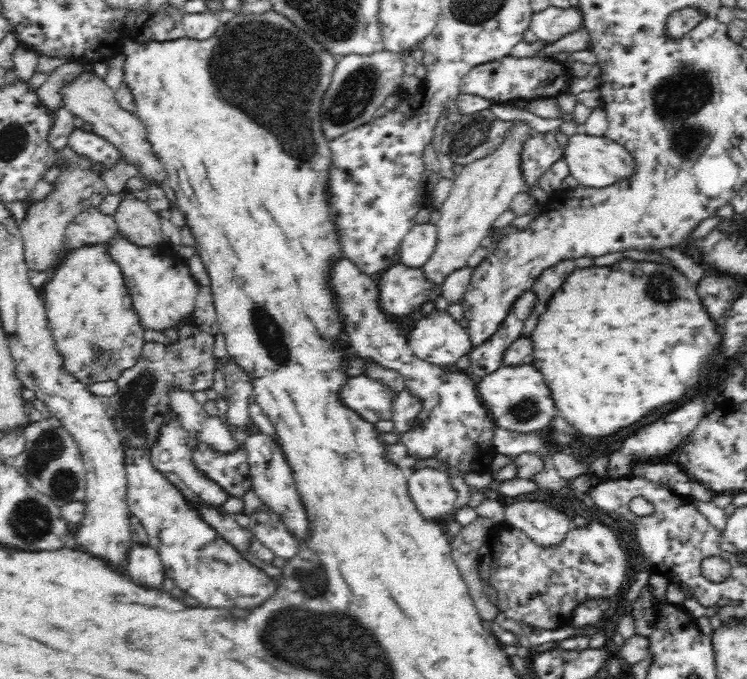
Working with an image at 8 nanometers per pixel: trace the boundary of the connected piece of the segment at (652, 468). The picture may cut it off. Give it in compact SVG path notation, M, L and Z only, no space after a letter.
M640 463L633 466L632 474L644 476L646 480L666 485L678 495L690 495L692 477L676 463Z

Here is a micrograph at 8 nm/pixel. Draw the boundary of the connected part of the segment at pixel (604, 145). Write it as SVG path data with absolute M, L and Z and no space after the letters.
M577 132L569 138L562 159L568 164L570 175L586 188L606 188L612 184L628 182L638 174L638 164L629 149L606 136Z

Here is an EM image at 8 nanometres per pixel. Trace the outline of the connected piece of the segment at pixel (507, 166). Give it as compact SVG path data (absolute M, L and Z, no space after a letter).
M510 120L506 132L502 134L498 148L478 161L464 165L462 172L453 182L445 202L439 209L437 221L437 243L433 255L423 264L428 280L437 284L437 290L430 300L441 295L441 284L446 275L468 265L468 258L480 248L480 242L486 238L490 226L502 212L510 209L517 194L529 193L530 186L522 173L522 149L525 142L535 131L522 120Z

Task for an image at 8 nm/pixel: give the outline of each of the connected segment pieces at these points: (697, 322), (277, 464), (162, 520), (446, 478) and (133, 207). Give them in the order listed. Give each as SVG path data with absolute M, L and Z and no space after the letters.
M632 259L622 260L614 266L604 266L604 268L582 268L574 270L568 280L562 284L562 288L556 292L556 296L550 300L546 312L540 316L538 326L532 332L532 342L534 342L534 366L546 376L546 384L550 384L554 402L558 404L559 416L565 418L580 434L590 436L590 438L604 438L612 436L622 428L628 428L648 414L656 412L662 406L668 406L672 402L682 400L690 390L694 390L696 384L702 382L702 376L706 374L706 366L714 352L718 350L718 344L722 342L721 321L716 321L706 312L705 305L702 304L701 297L694 290L695 284L690 284L690 280L678 269L670 265L658 264L654 262L636 262Z
M261 431L260 434L242 438L242 448L246 450L251 488L259 496L263 504L270 506L270 509L282 518L282 522L284 522L290 533L296 535L298 540L306 538L309 521L299 500L298 491L296 491L292 469L284 460L280 447L273 441L272 437L266 436Z
M125 449L125 456L128 461L127 504L130 513L142 523L147 533L146 545L159 555L166 576L208 608L254 608L275 591L275 580L251 564L232 544L222 539L212 526L201 520L199 513L189 504L187 493L183 493L150 464L150 449Z
M438 468L409 471L409 493L422 517L441 519L457 510L457 490L450 475Z
M132 194L119 203L113 214L117 224L117 235L114 239L128 239L139 247L157 246L162 242L162 226L158 215L150 209L146 201L137 199Z

